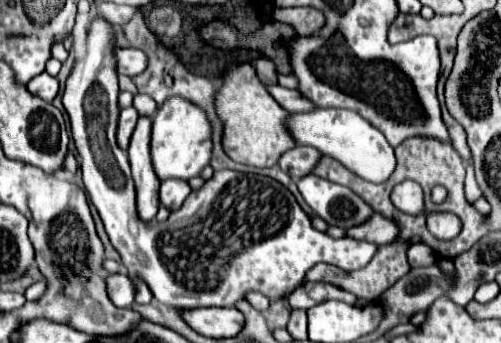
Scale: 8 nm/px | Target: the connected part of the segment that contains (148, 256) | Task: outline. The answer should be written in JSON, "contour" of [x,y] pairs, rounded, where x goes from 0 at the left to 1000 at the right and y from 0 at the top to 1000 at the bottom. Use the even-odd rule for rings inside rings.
{"contour":[[[196,47],[176,93],[172,163],[144,204],[132,262],[128,262],[128,315],[140,338],[144,402],[160,449],[160,490],[168,507],[168,542],[184,595],[192,601],[208,665],[224,700],[224,717],[244,746],[244,764],[255,781],[259,810],[279,805],[307,869],[347,904],[363,898],[407,898],[407,892],[467,892],[487,869],[495,845],[515,845],[539,875],[563,869],[571,851],[583,851],[607,822],[607,799],[635,764],[667,770],[691,793],[727,781],[750,741],[750,711],[719,706],[703,694],[663,694],[651,676],[623,665],[619,636],[595,601],[583,560],[551,531],[547,519],[519,507],[483,507],[467,496],[427,501],[419,525],[407,531],[399,554],[383,554],[359,612],[343,618],[331,647],[319,659],[291,653],[271,641],[271,566],[259,507],[255,455],[236,431],[228,408],[232,356],[236,356],[236,227],[232,227],[232,175],[228,175],[228,93],[224,76]]]}

